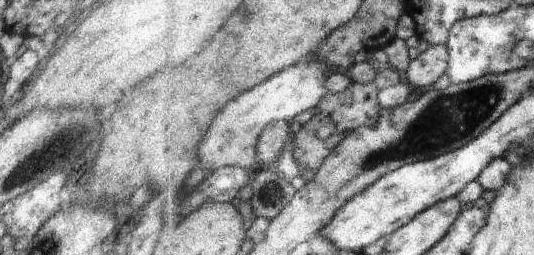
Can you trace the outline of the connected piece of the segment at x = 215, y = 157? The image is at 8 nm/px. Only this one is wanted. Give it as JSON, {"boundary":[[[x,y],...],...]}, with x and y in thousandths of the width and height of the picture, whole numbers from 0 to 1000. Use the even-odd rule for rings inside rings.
{"boundary":[[[579,235],[530,275],[474,361],[448,376],[448,392],[433,400],[418,431],[418,455],[403,471],[388,549],[375,569],[375,631],[403,663],[429,651],[478,663],[487,643],[483,573],[493,514],[515,475],[547,478],[556,447],[586,424],[596,431],[612,365],[620,361],[612,345],[612,306],[620,286],[620,267],[609,239]]]}

